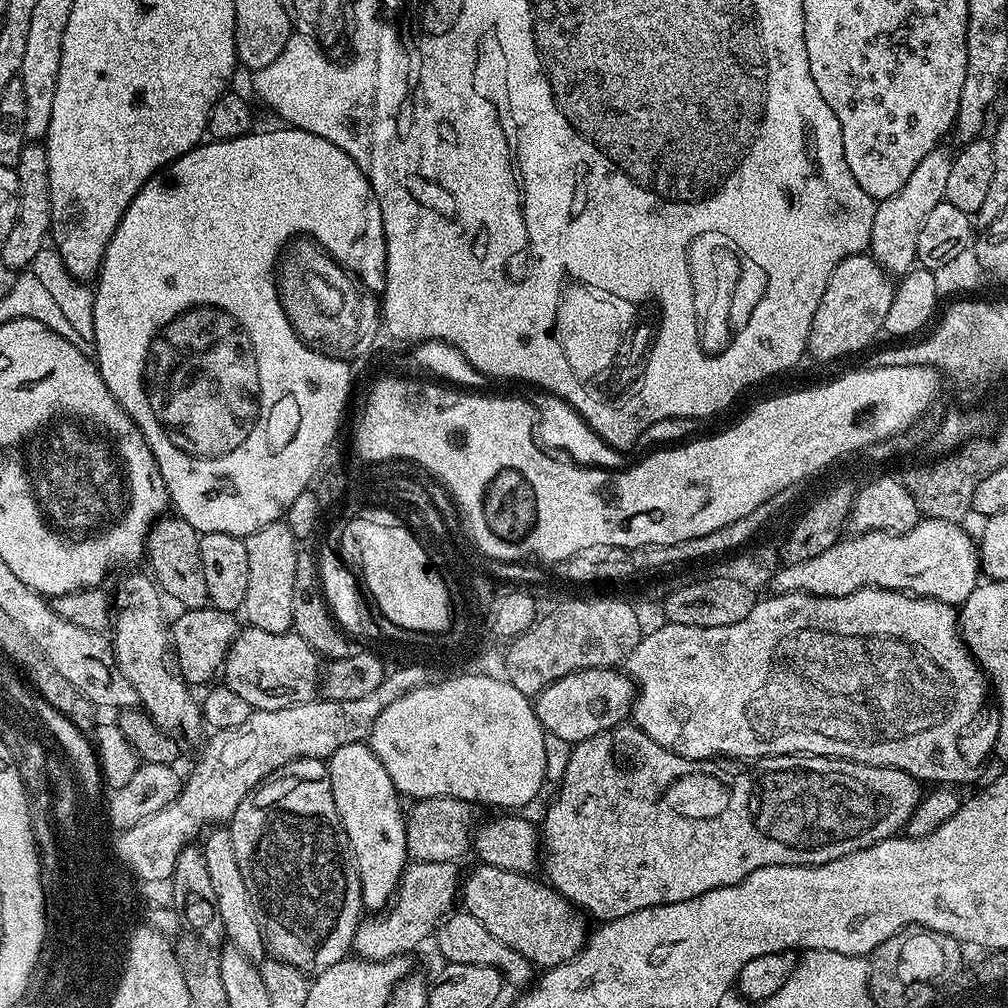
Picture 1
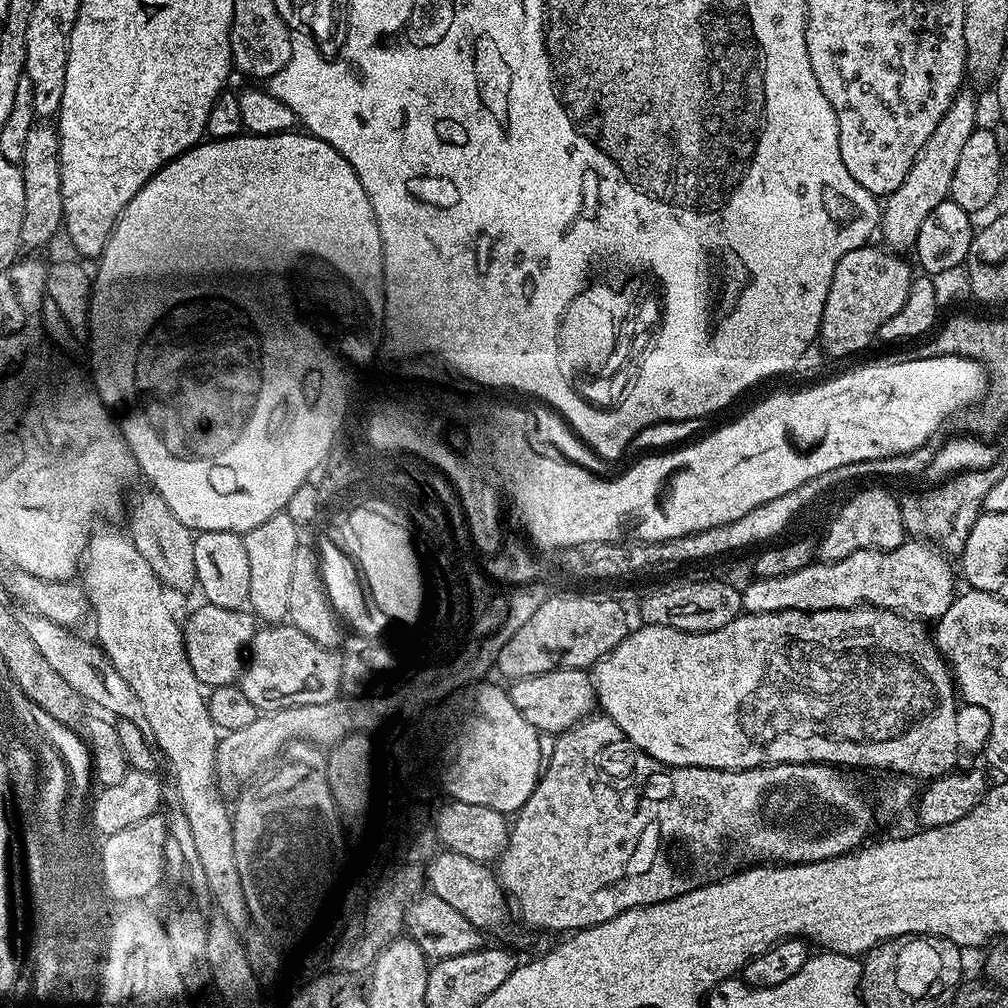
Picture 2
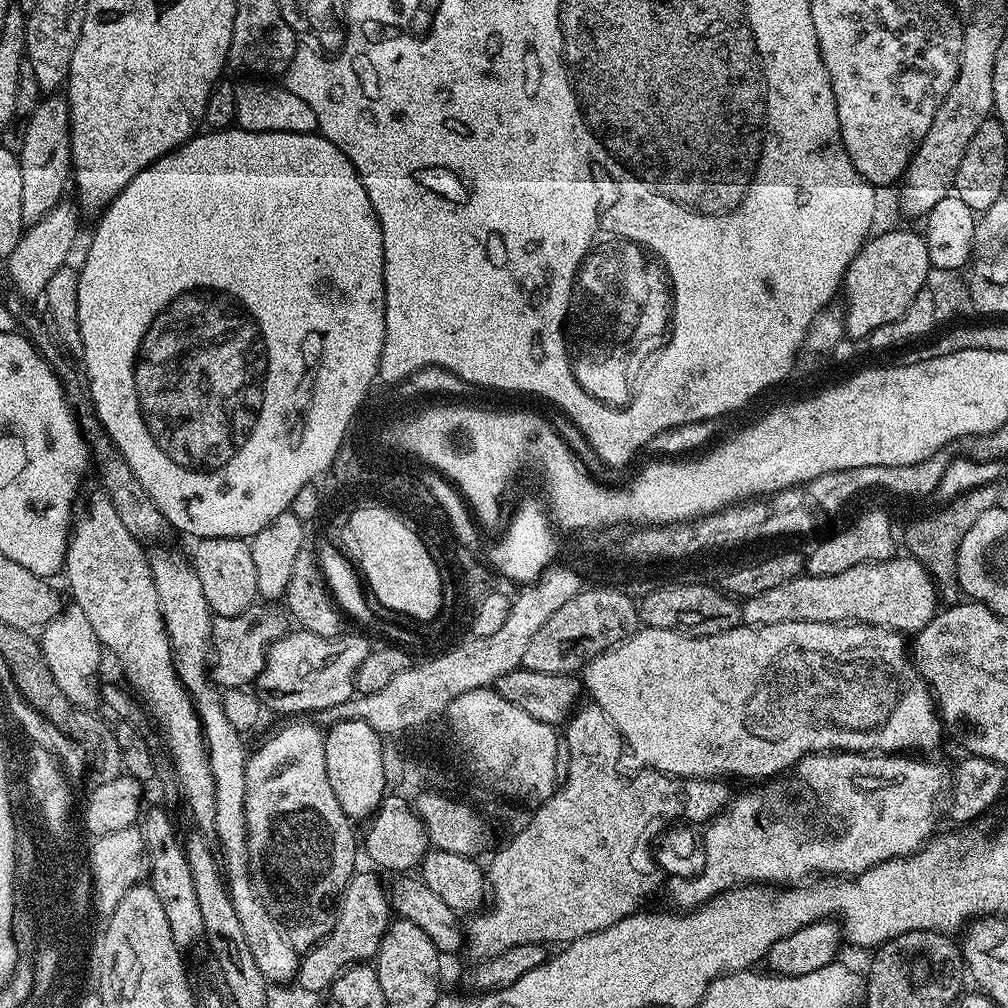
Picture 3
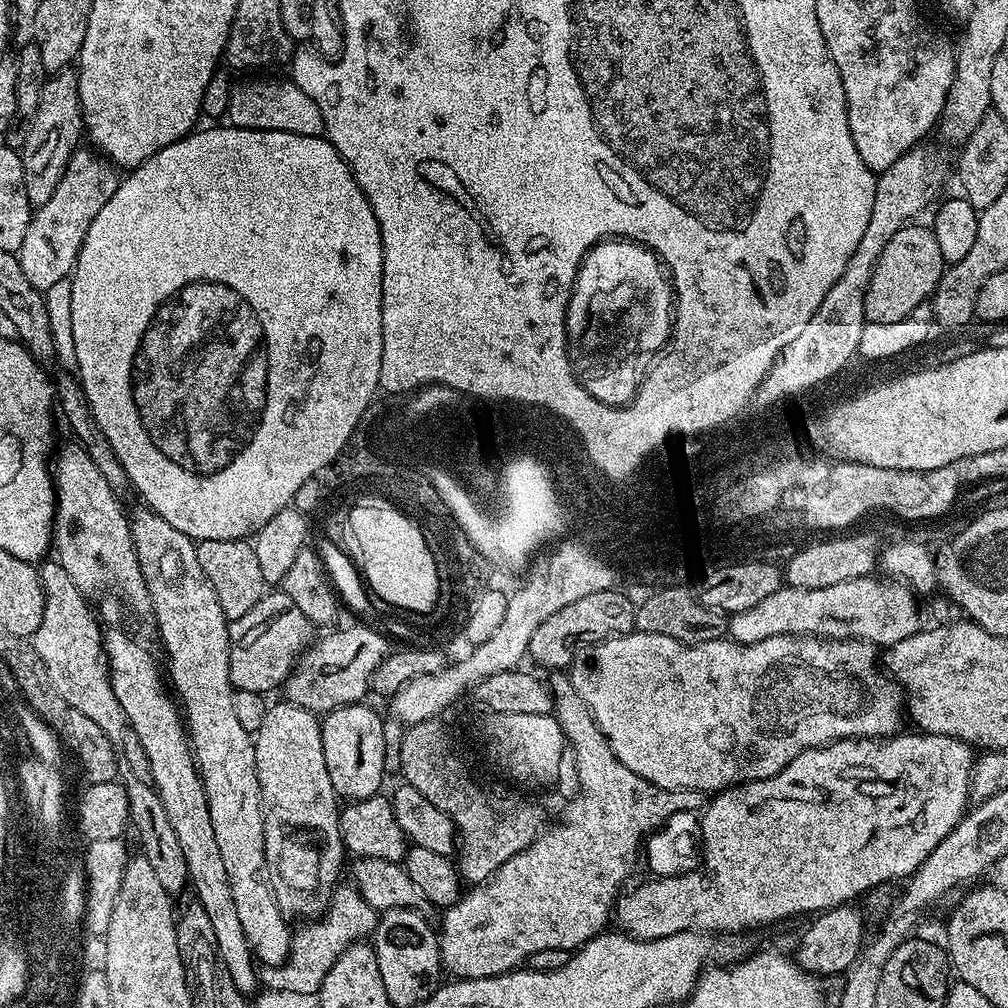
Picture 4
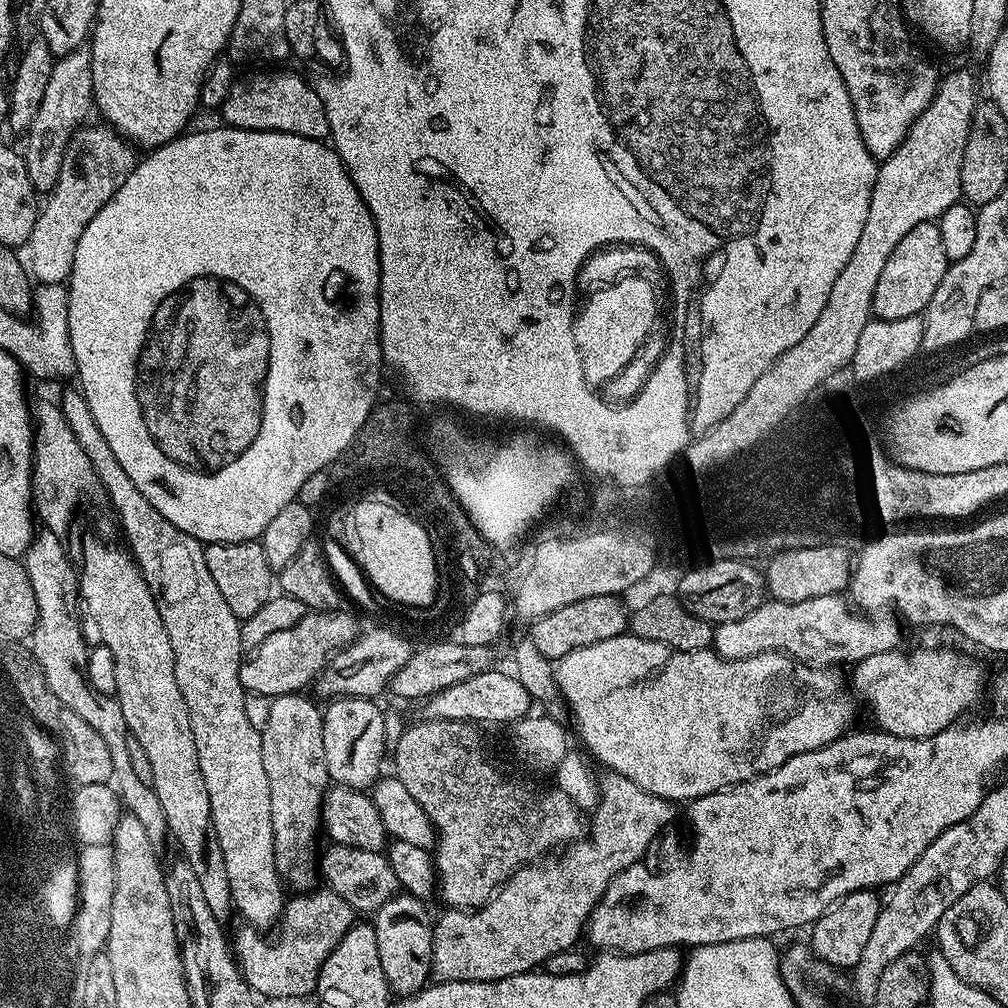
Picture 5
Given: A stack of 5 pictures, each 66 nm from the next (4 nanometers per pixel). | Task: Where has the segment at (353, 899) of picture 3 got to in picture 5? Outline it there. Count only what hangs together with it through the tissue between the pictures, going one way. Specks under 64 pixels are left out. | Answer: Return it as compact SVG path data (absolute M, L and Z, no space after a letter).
M327 886L317 887L315 890L304 890L296 897L289 899L284 905L284 913L278 921L273 940L267 940L267 935L261 934L251 926L243 926L234 936L234 955L240 965L240 973L244 981L257 997L290 998L291 996L311 997L316 990L316 980L320 977L322 962L330 958L334 946L342 942L344 935L350 931L354 923L354 909Z

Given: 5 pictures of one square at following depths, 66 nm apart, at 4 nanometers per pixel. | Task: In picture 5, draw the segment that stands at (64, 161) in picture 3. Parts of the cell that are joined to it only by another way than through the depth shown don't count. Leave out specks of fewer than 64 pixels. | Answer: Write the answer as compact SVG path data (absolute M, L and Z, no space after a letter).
M87 47L75 48L70 54L56 60L54 70L50 74L50 82L46 82L46 90L42 94L42 106L38 106L38 114L34 114L34 122L26 133L28 145L22 148L26 174L30 174L30 182L35 186L37 193L48 194L55 188L58 174L62 170L62 158L66 154L66 146L76 133L76 129L85 123L84 115L87 114L88 108L90 112L93 107L92 86L92 54Z

